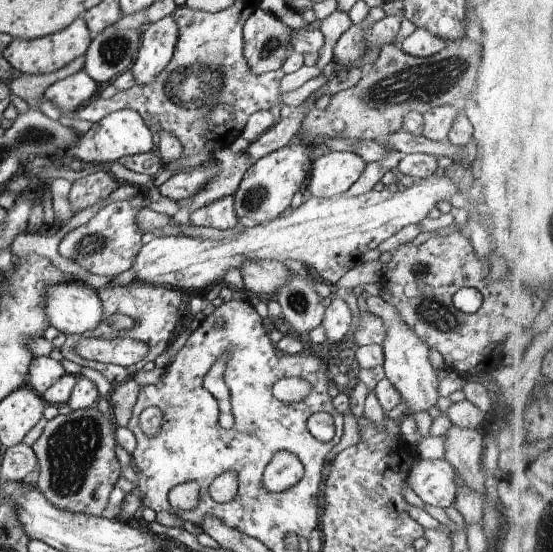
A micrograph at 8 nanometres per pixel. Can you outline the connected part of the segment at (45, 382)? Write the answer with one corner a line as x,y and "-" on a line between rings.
49,356
34,358
29,368
27,385
38,396
42,396
65,374
66,371
61,363

